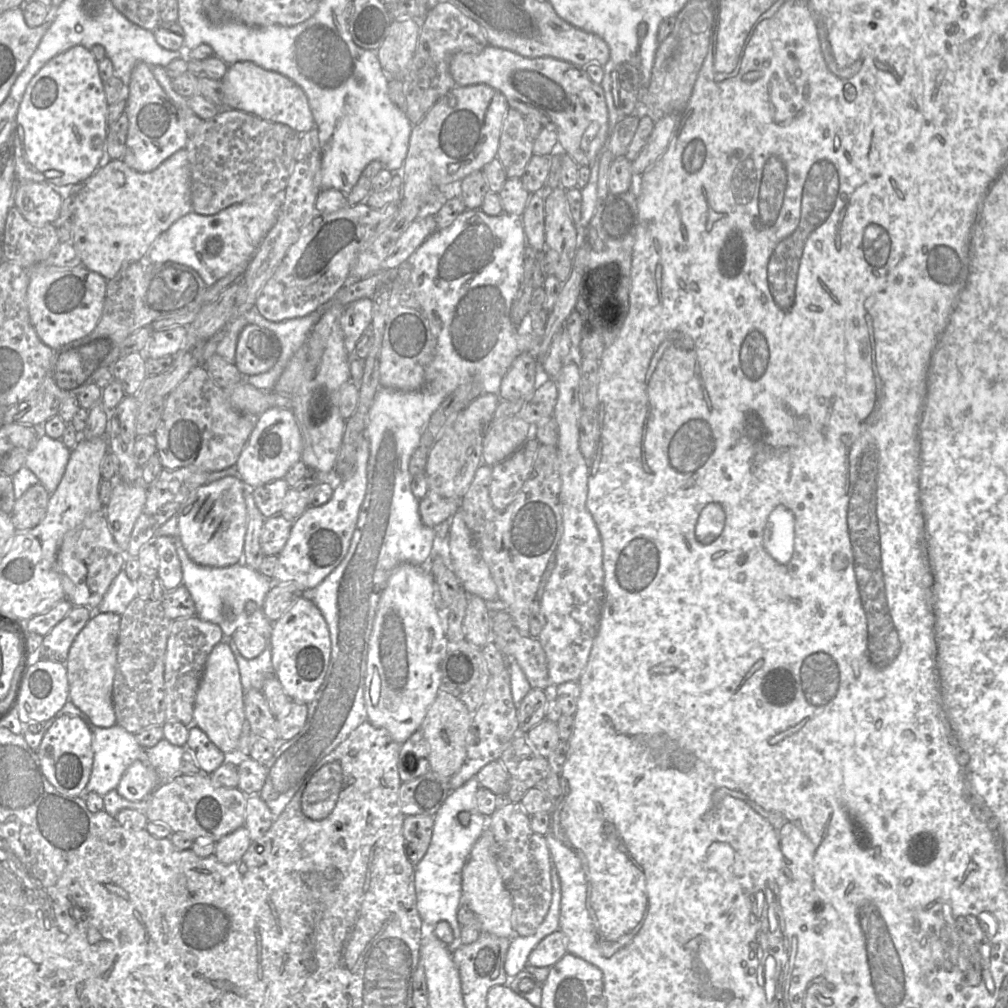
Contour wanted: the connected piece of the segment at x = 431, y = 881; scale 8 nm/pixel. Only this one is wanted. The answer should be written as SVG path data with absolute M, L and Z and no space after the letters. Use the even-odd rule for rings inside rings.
M474 777L474 778L469 779L467 782L465 782L461 787L454 789L449 793L448 797L442 804L440 809L434 815L433 833L432 833L432 838L431 838L431 842L428 847L428 850L426 854L424 855L424 857L421 859L421 861L415 865L415 891L416 891L416 897L417 897L417 909L418 909L418 913L421 919L423 920L424 925L426 926L426 928L433 928L438 922L447 921L452 929L454 938L456 940L460 939L461 928L462 928L462 925L459 924L458 919L457 919L458 908L462 902L462 871L470 855L473 845L479 839L483 831L486 829L487 823L488 823L488 818L482 815L477 809L475 795L476 795L478 788L479 788L479 782L477 778ZM461 811L470 813L470 823L467 826L461 825L458 820L458 815Z

